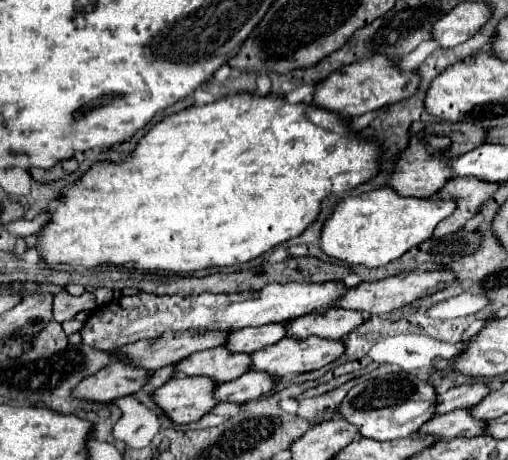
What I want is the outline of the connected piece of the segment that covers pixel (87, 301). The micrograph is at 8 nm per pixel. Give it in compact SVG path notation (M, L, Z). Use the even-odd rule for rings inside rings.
M86 290L82 296L72 296L68 292L62 292L62 294L56 294L56 300L54 300L54 320L62 324L64 320L72 320L82 310L92 312L96 308L98 304L92 290Z

